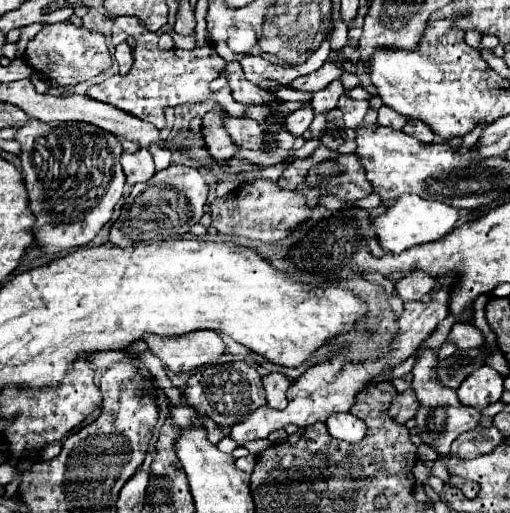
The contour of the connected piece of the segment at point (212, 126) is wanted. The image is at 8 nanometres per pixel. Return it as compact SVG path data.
M213 108L203 116L201 134L203 134L205 146L213 158L227 160L227 158L235 156L237 146L231 142L229 134L223 130L223 112L219 108Z

